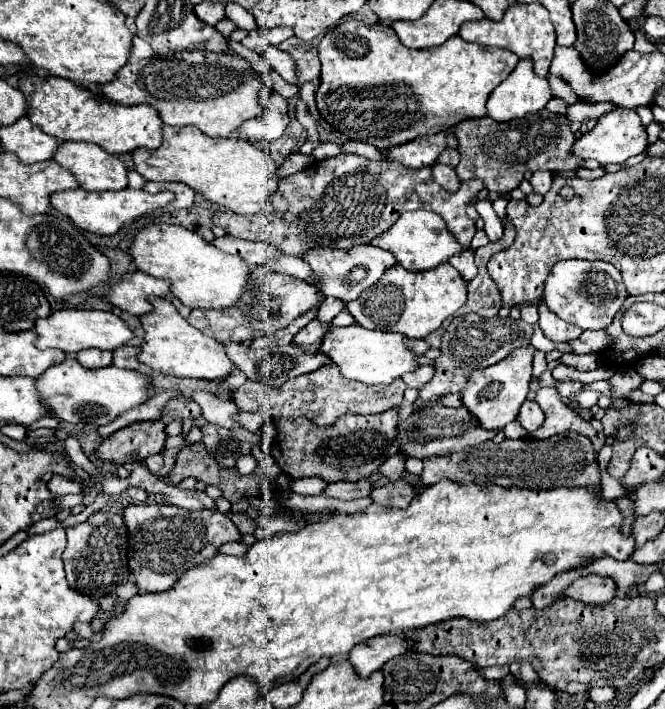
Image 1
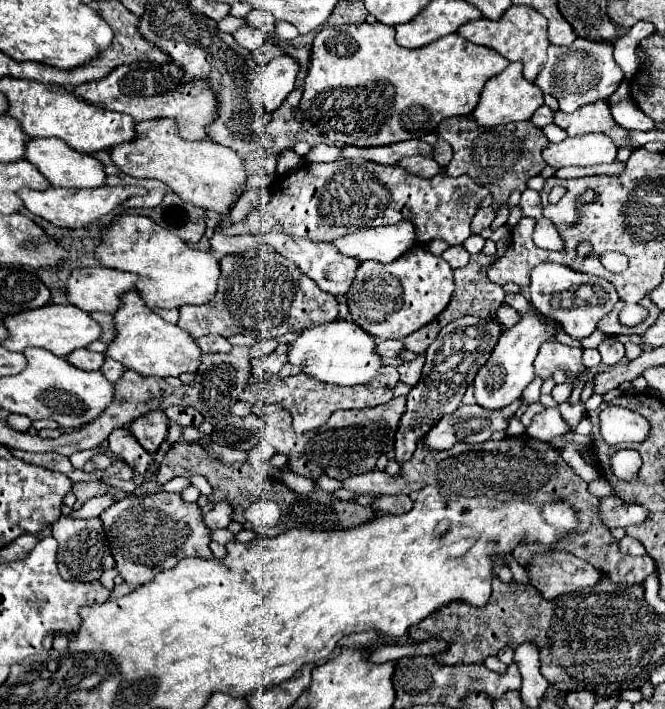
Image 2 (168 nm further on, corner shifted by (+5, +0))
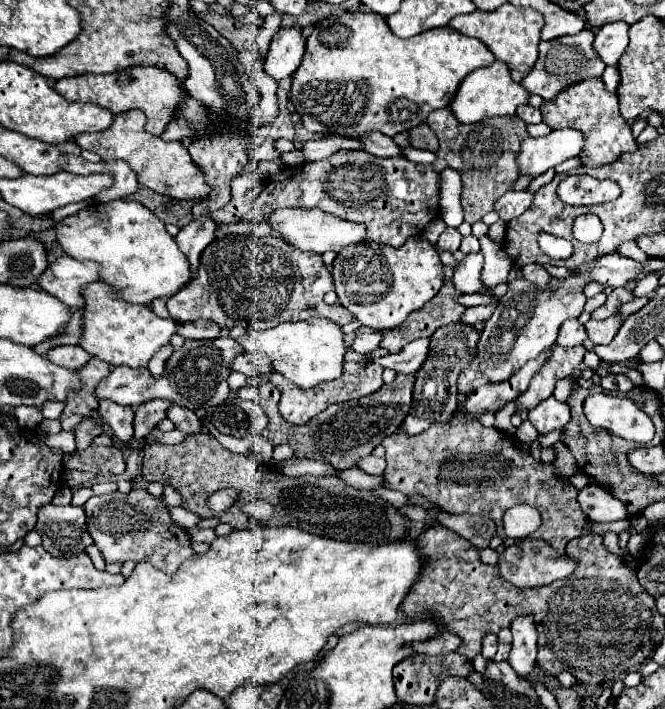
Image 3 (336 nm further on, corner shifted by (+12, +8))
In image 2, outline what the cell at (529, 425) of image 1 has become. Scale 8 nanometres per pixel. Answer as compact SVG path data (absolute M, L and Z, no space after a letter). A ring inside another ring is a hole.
M545 408L543 412L535 414L531 420L531 426L527 428L527 434L531 438L543 440L543 442L549 442L551 438L563 436L567 432L571 432L571 426L561 418L557 408Z

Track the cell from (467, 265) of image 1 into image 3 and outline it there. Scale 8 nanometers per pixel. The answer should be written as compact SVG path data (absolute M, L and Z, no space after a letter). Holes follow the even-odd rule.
M446 228L438 238L438 246L446 252L456 252L460 246L460 240L462 240L462 236L456 228Z

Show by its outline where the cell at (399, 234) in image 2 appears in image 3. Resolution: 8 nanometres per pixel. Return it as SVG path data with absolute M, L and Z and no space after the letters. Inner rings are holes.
M286 208L286 210L276 210L270 218L270 224L286 238L288 244L296 246L298 250L308 250L308 252L316 252L316 254L324 254L324 252L340 252L342 248L350 246L350 244L362 244L368 242L366 232L368 228L364 228L364 224L356 224L356 222L348 222L348 220L340 220L336 216L324 214L318 208L306 210L306 208Z

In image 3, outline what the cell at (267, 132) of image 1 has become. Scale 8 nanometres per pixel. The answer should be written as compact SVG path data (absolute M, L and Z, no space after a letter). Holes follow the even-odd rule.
M280 28L274 34L272 44L268 48L268 56L264 64L266 74L272 76L276 82L290 78L300 66L304 50L306 50L306 44L298 28L292 28L292 30Z

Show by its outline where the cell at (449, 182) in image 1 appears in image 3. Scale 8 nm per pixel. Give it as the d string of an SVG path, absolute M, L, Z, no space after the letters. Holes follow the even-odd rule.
M370 132L366 136L360 136L358 140L364 144L364 150L374 156L380 156L380 158L402 156L402 148L394 142L394 138L384 136L380 132Z

